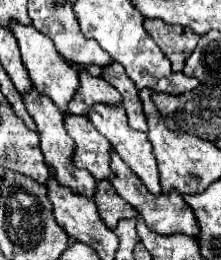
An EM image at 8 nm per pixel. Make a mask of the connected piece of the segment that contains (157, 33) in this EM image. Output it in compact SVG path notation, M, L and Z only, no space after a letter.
M146 18L144 28L150 34L150 38L158 44L158 48L166 54L166 58L172 62L172 70L182 72L200 36L192 34L190 28L170 26L170 24L164 24L164 20L156 20L156 18Z

